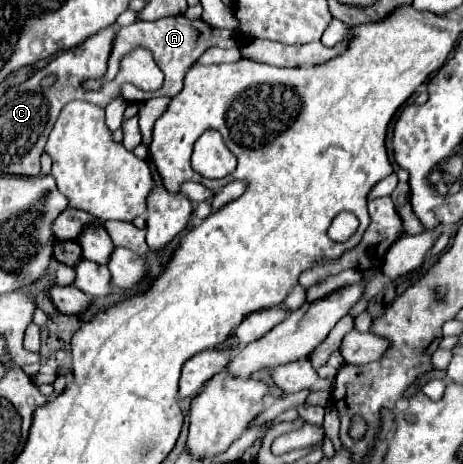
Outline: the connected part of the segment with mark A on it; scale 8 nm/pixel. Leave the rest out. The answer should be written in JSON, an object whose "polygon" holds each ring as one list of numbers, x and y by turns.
{"polygon":[[172,16,172,18,160,18,154,22,134,22,130,26,124,26,118,30,118,36,114,40,114,48,108,60,108,70,104,74,104,78,90,78,88,82,84,82,86,90,100,90,102,84,110,82,116,78,118,70,120,70,120,60,124,58,124,54,128,54,130,50,136,48,146,48,152,52,158,68,164,72,164,84,158,92,144,92,140,88,136,88,134,84,124,84,122,86,122,98,128,102,144,102,148,98,154,96,176,96,182,86,184,86,184,76,188,72,188,68,208,50,208,48,238,48,240,40,236,36,236,32,232,30,224,30,224,28,214,28,210,24,206,24,202,18,198,20,188,20,186,16]]}

